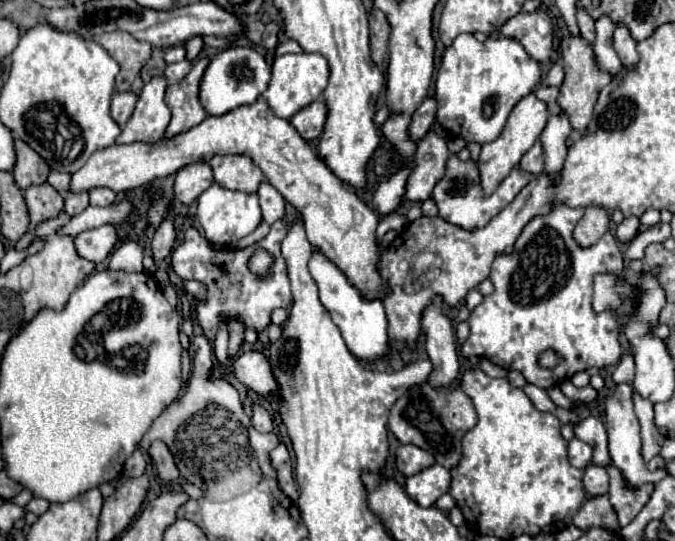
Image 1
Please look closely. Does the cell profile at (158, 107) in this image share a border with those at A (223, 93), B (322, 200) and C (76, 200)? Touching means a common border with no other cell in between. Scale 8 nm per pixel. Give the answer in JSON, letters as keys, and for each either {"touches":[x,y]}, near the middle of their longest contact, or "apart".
{"A":"apart","B":{"touches":[141,141]},"C":"apart"}

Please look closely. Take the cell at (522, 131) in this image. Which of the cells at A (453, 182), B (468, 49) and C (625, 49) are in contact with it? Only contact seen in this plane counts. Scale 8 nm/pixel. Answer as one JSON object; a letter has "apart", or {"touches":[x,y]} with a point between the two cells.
{"A":{"touches":[497,185]},"B":{"touches":[507,118]},"C":"apart"}

